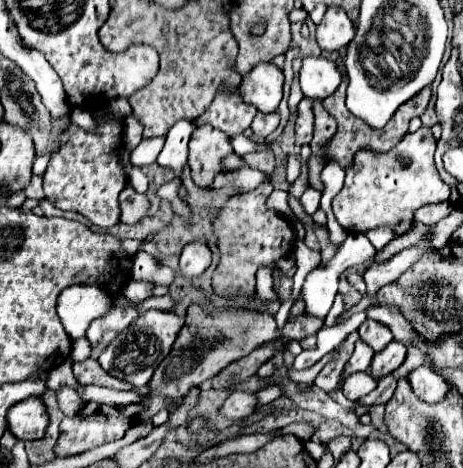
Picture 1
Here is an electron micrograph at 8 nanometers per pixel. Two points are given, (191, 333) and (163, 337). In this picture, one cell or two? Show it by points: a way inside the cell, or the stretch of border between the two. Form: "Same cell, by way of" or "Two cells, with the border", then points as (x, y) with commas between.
Two cells, with the border (147, 387), (161, 361), (164, 361), (165, 357), (171, 352), (173, 343), (175, 343), (183, 328), (184, 318)

